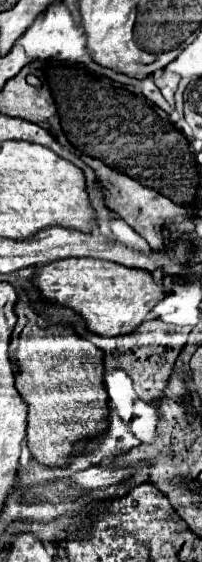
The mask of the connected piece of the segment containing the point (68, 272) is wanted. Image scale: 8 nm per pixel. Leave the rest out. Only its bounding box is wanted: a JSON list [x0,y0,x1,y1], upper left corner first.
[33,258,165,336]

